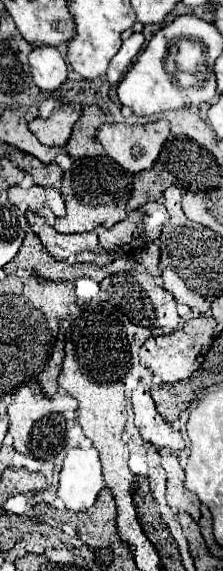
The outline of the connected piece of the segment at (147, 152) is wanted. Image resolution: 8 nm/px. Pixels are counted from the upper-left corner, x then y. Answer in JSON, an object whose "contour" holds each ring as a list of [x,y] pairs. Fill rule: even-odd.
{"contour":[[[155,121],[155,123],[147,123],[147,125],[129,125],[129,123],[111,123],[109,125],[109,123],[105,123],[97,131],[97,139],[103,145],[103,149],[107,151],[107,155],[111,159],[115,159],[115,163],[119,163],[125,171],[131,171],[131,173],[141,173],[145,169],[151,169],[153,163],[157,161],[167,137],[169,137],[169,121]]]}

